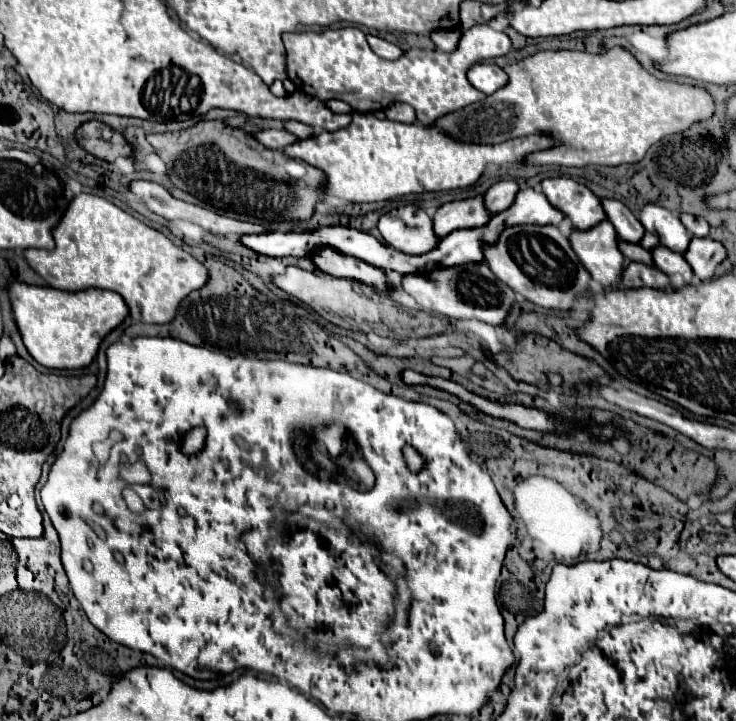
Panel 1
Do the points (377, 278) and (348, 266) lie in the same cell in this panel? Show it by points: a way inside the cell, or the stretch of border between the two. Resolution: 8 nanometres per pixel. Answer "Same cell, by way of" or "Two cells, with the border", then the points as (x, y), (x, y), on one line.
Same cell, by way of (361, 274)

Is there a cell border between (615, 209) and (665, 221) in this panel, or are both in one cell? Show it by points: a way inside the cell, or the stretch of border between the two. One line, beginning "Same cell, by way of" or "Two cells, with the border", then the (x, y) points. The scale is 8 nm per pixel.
Two cells, with the border (636, 212), (636, 217), (639, 219), (639, 222), (643, 224), (646, 232)

